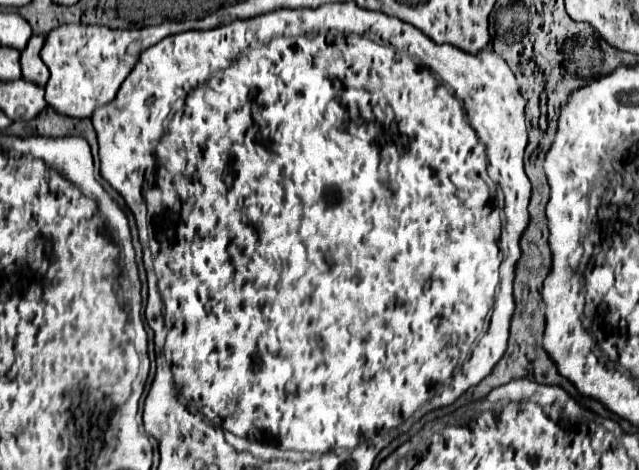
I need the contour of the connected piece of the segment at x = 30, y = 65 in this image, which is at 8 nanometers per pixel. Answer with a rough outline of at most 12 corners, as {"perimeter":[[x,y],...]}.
{"perimeter":[[34,34],[20,56],[22,78],[44,86],[48,68],[40,60],[44,36]]}

